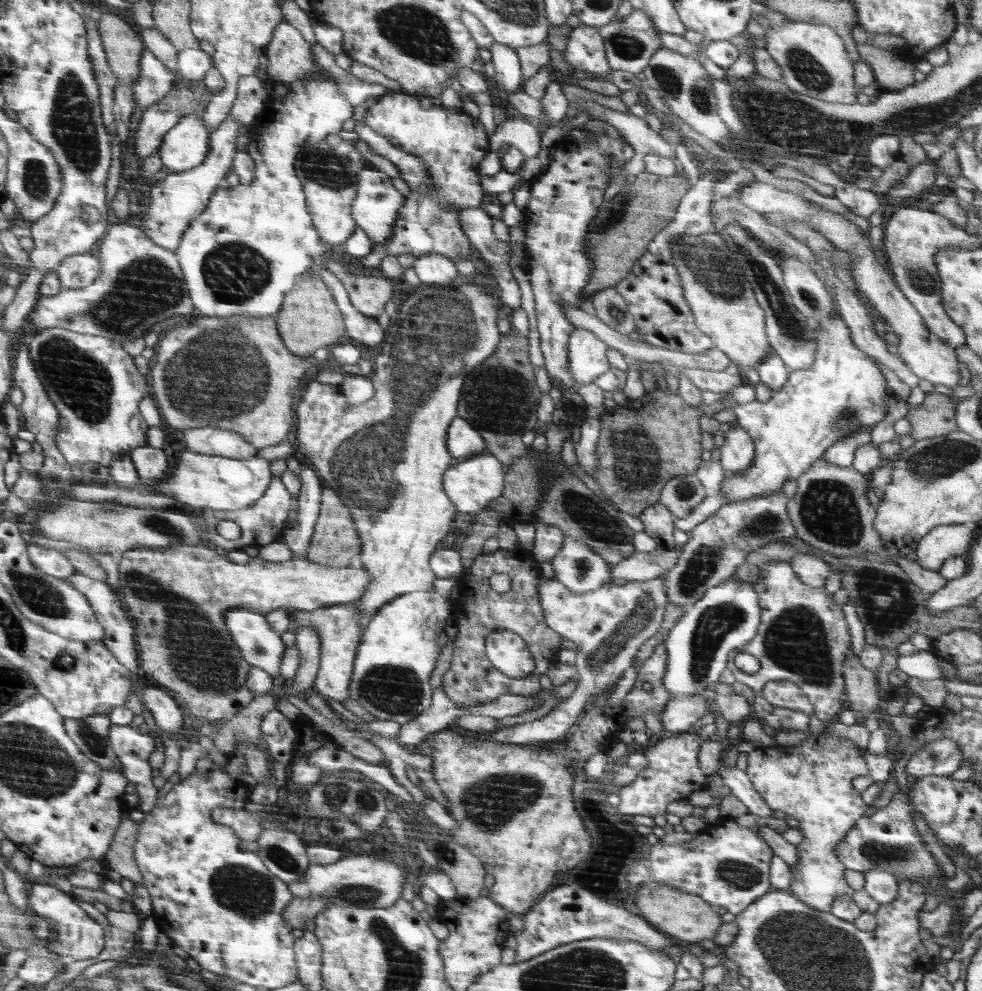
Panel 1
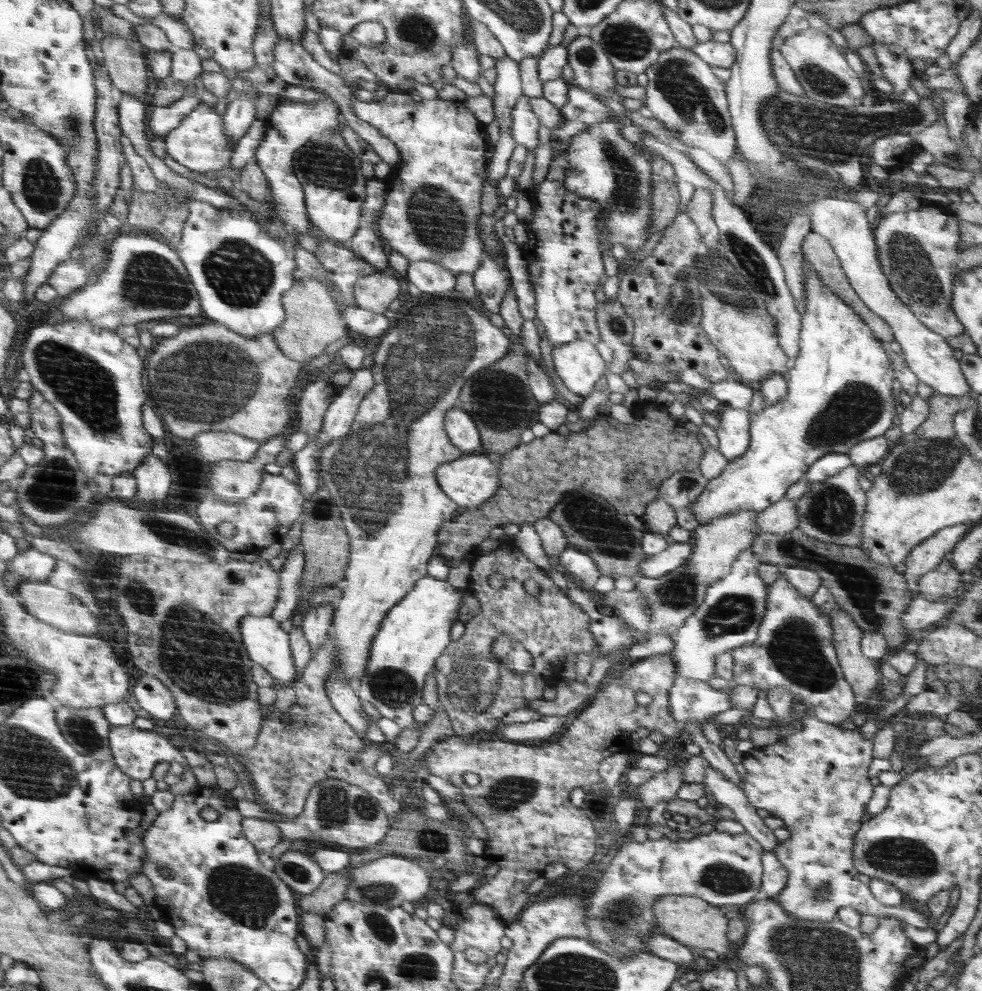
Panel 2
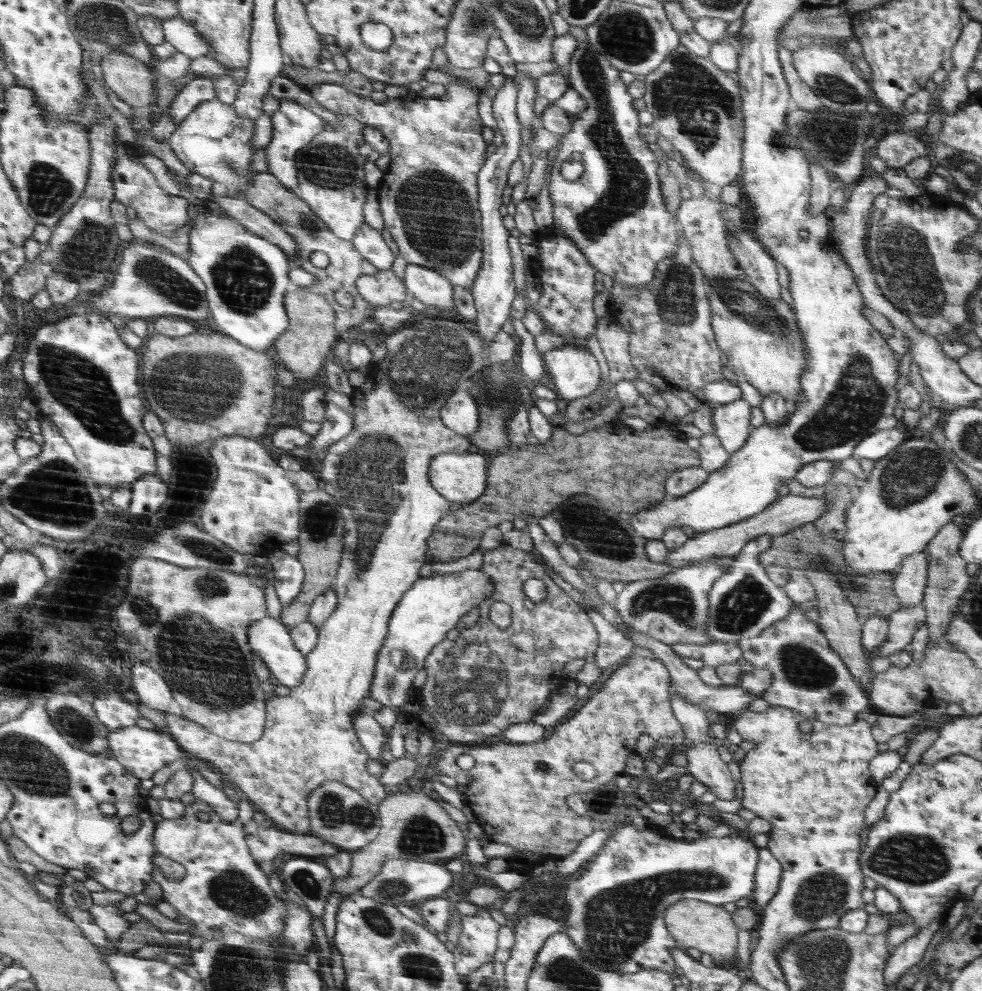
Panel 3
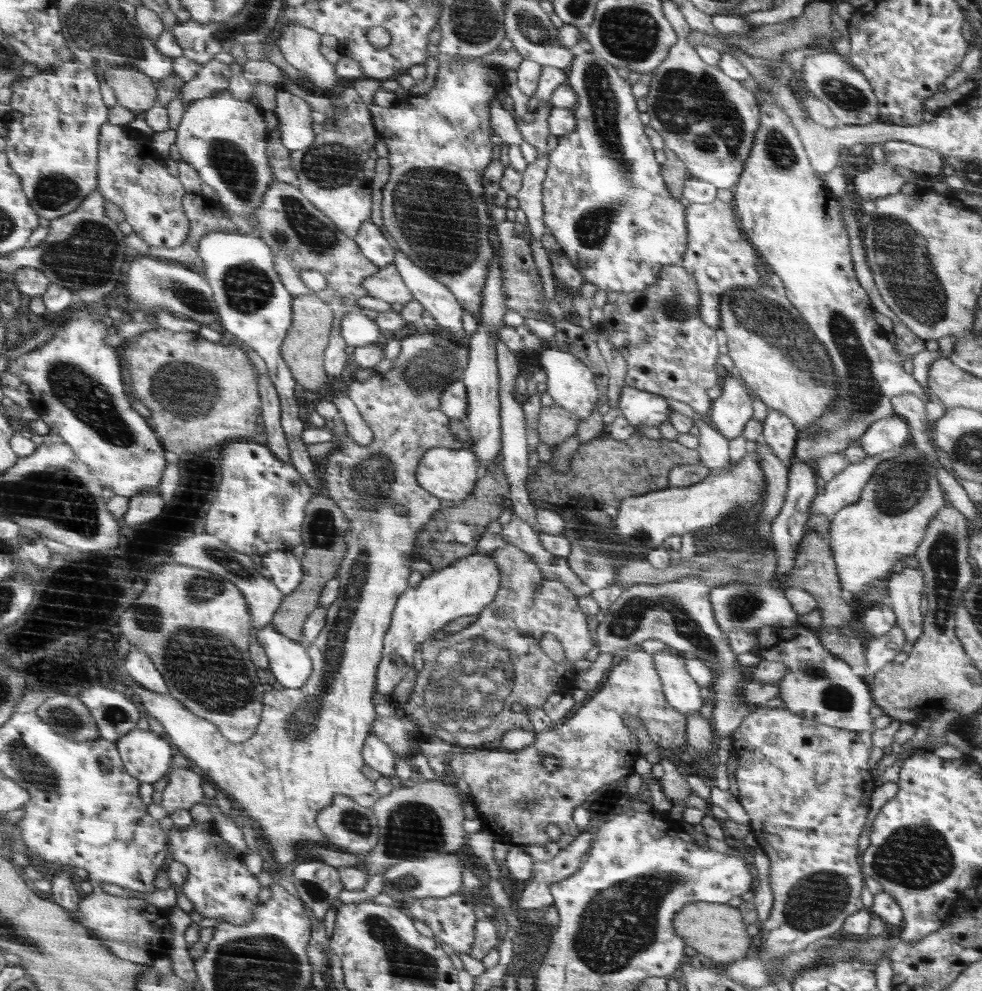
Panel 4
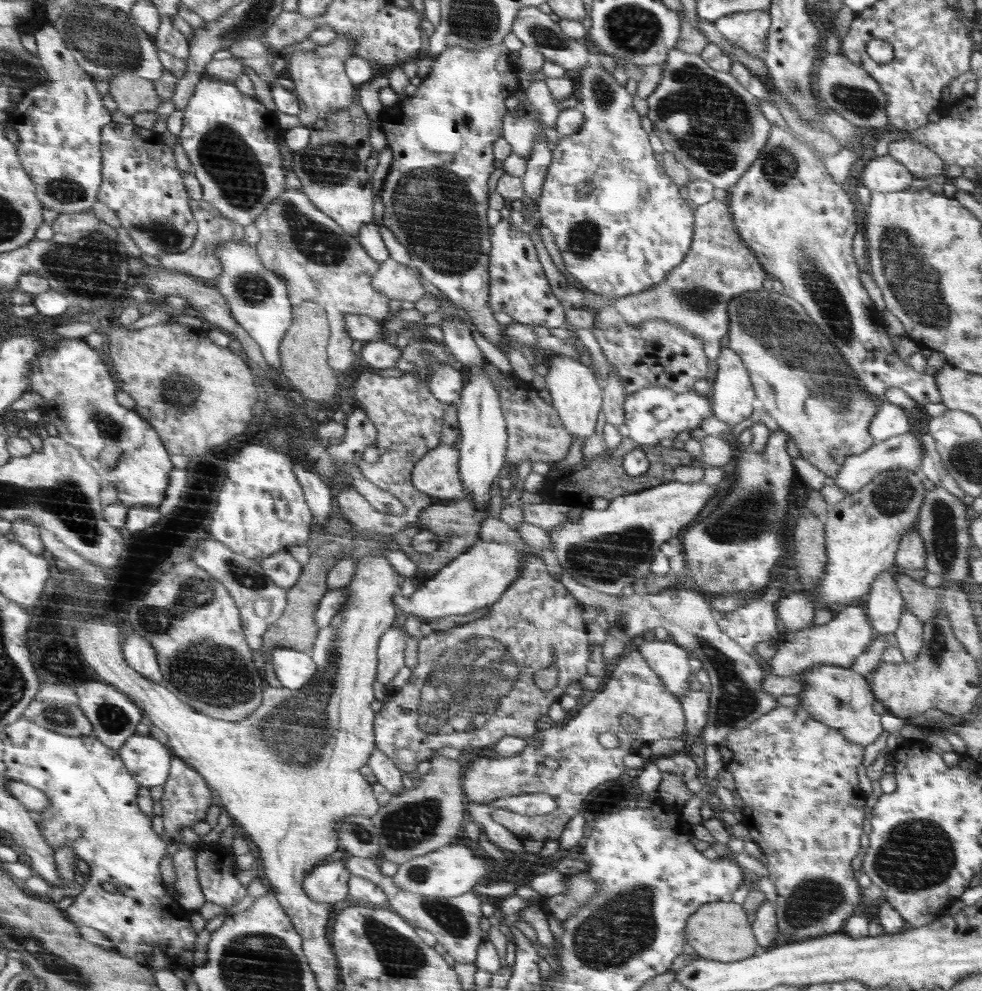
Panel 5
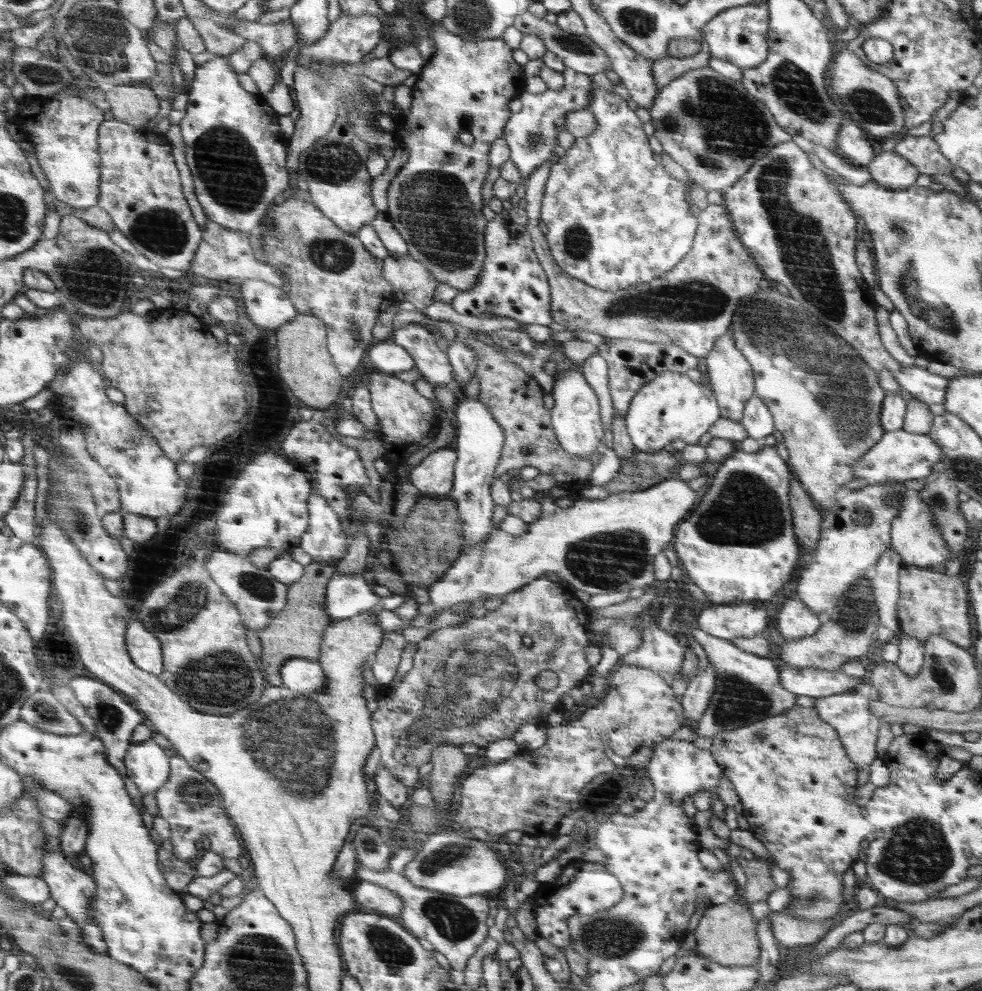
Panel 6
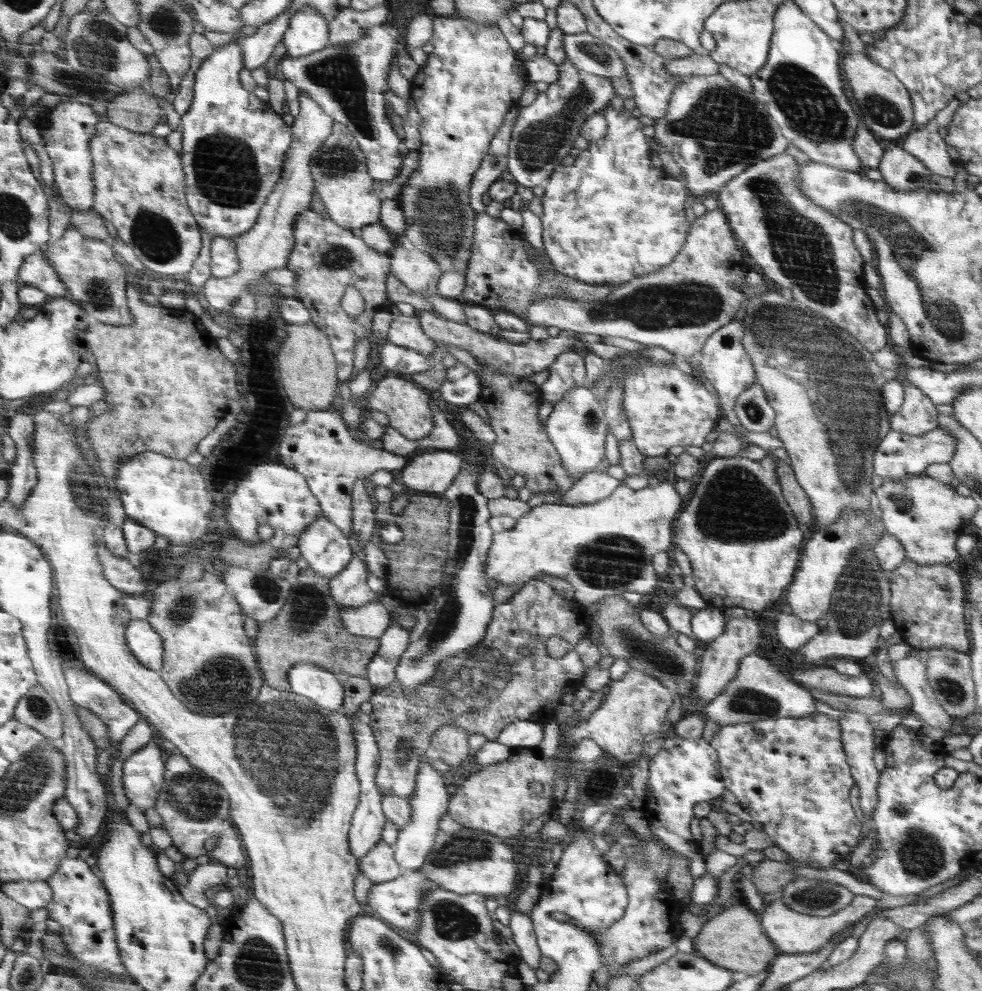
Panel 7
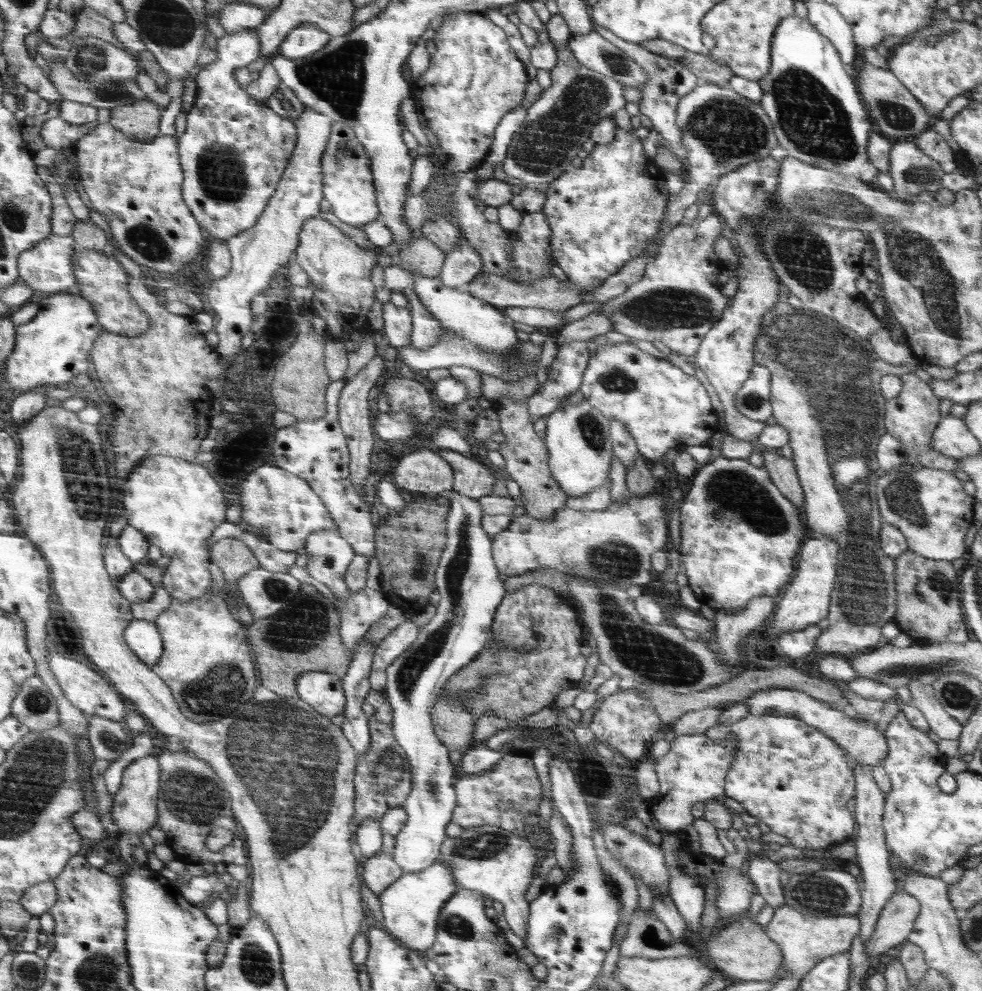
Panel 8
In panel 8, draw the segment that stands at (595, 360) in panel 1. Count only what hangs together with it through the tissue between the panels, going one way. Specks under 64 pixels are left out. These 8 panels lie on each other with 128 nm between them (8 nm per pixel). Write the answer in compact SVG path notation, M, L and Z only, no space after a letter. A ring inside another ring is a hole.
M588 402L558 408L547 417L544 442L549 448L549 469L554 480L568 497L580 498L595 488L608 484L608 470L612 462L612 432L608 420L598 408Z

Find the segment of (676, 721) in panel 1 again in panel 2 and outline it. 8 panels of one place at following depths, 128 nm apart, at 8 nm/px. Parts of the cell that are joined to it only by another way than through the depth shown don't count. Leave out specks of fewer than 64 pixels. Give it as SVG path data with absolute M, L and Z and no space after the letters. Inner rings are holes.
M680 676L676 677L673 688L669 690L669 707L673 713L673 717L678 722L682 722L682 724L687 720L707 719L710 716L732 708L728 690L716 690L710 687L706 681Z

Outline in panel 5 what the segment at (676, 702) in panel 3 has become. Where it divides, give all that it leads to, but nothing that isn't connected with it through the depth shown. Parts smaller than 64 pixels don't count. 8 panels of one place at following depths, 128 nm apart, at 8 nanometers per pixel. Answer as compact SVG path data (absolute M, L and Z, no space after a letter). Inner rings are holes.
M650 636L638 641L637 650L672 696L683 698L685 692L692 689L688 683L693 673L688 665L689 651L680 648L674 641L655 641Z

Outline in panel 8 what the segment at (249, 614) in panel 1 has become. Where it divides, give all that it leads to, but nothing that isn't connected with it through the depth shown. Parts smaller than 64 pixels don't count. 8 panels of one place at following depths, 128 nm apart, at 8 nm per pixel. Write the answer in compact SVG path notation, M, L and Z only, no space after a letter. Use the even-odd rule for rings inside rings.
M305 672L297 680L298 696L327 717L343 714L346 709L344 683L338 675Z

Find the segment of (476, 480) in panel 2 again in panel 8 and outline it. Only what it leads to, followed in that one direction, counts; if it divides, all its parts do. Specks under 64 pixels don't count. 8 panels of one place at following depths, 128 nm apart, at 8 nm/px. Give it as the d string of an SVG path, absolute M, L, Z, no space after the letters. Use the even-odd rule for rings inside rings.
M432 448L418 449L414 453L404 456L394 470L396 486L414 494L422 495L425 493L434 493L437 495L448 495L453 491L454 474L453 468L444 458L436 454Z

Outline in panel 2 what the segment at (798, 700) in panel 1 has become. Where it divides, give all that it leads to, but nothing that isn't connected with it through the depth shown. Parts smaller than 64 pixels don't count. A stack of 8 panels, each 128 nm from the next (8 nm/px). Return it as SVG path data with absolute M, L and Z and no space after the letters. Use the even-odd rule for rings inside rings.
M782 687L770 689L768 701L777 718L762 720L749 714L750 728L786 726L793 720L801 721L803 728L784 735L777 743L744 754L741 763L747 774L742 788L752 806L764 808L771 816L783 820L784 828L790 832L790 838L772 850L789 875L786 887L775 898L788 918L832 922L840 910L850 906L862 915L898 918L916 928L933 928L936 920L922 914L917 906L903 903L896 907L884 906L874 898L868 886L858 880L860 873L853 858L853 846L874 788L868 778L872 740L865 738L859 727L842 729L822 722L810 711L802 720L793 718L792 704L797 698Z

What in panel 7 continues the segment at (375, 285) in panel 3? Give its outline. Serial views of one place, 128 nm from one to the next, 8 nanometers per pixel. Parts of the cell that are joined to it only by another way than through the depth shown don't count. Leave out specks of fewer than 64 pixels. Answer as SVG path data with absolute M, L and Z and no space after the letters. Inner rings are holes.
M411 245L395 247L391 252L391 272L404 286L417 294L435 294L443 270L436 259Z

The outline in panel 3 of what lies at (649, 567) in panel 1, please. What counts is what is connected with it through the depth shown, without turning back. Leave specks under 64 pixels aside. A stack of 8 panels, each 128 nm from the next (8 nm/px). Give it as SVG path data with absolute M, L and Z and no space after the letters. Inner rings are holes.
M788 493L774 501L764 512L755 514L753 517L744 521L734 523L722 529L707 531L706 533L695 534L695 537L688 539L682 546L678 546L676 550L670 551L665 558L665 563L672 568L683 567L689 562L700 561L714 555L719 556L735 556L744 546L754 541L756 537L762 534L770 534L778 537L798 529L806 523L816 521L817 518L827 511L827 500L822 497L804 497Z

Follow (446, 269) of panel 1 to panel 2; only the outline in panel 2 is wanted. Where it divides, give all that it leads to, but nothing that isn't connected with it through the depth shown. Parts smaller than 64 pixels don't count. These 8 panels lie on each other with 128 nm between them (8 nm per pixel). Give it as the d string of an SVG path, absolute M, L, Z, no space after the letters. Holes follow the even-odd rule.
M427 260L410 261L405 276L421 290L424 297L448 295L455 291L457 281L450 269Z

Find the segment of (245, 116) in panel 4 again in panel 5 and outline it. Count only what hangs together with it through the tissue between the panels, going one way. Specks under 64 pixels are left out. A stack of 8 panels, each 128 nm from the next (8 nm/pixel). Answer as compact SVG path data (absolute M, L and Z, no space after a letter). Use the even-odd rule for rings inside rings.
M204 75L185 112L185 117L186 126L180 138L192 162L193 170L202 181L203 199L218 208L226 218L235 220L243 227L252 224L276 198L286 192L284 188L287 188L276 144L276 136L280 130L276 111L268 110L255 97L242 94L236 83L214 80L211 76Z

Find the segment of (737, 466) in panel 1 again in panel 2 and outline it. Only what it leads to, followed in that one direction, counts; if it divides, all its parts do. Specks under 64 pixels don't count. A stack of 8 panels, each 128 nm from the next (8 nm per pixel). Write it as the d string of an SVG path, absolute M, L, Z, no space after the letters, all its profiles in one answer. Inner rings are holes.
M721 408L720 426L716 429L718 449L726 461L736 461L750 446L750 417L746 409Z

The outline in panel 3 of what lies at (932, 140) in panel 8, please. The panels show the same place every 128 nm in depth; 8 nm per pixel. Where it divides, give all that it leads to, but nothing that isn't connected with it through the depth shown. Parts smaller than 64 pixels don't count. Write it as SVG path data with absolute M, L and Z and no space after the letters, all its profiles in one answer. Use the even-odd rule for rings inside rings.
M904 130L885 133L876 144L876 156L890 168L903 168L920 156L930 156L927 145Z

